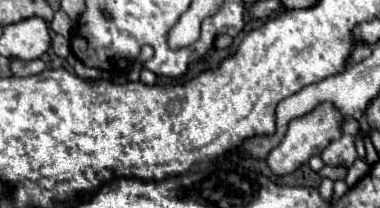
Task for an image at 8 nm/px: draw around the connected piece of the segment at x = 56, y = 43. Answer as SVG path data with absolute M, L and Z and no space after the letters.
M59 34L52 38L52 48L55 54L62 58L66 58L71 54L70 40Z

